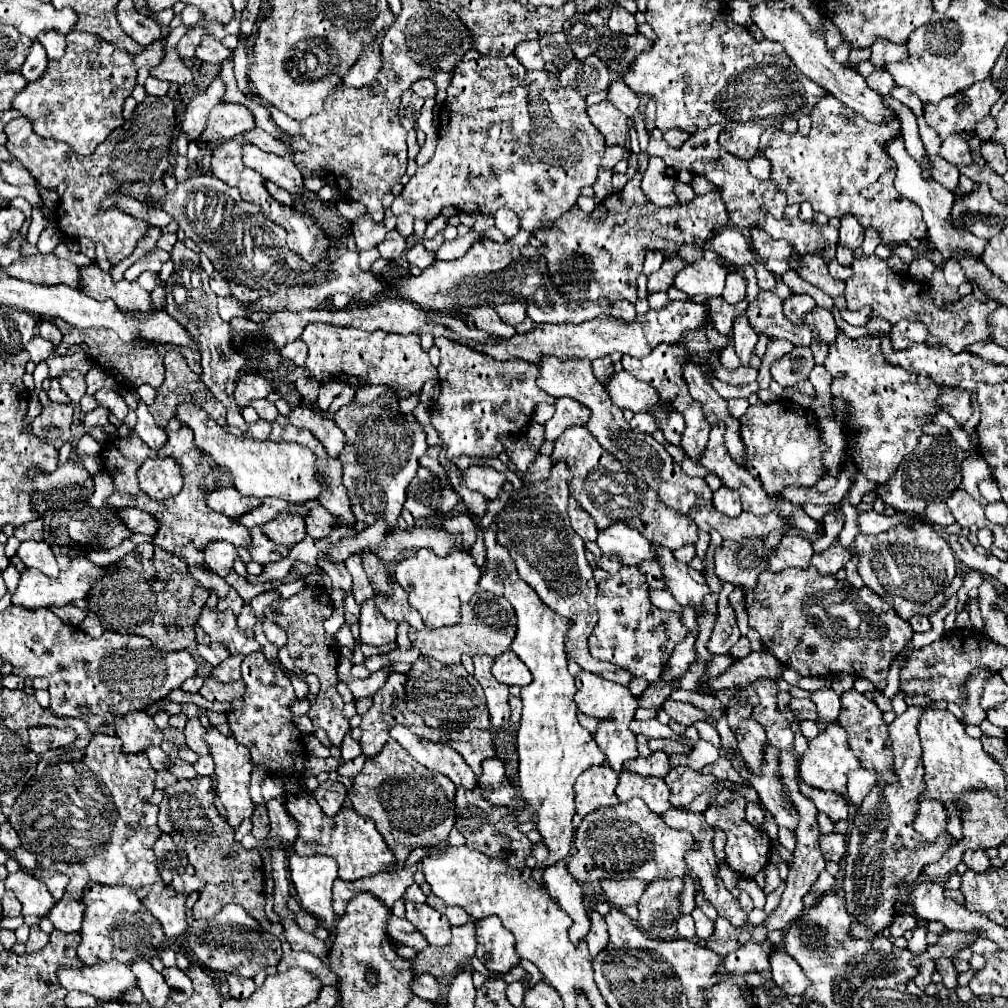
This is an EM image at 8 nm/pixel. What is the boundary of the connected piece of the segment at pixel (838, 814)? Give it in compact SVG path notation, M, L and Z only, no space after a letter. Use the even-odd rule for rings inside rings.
M799 777L799 788L804 796L808 796L815 804L819 813L824 813L833 822L846 820L850 812L850 804L846 802L844 796L832 791L816 790L812 786L806 786Z

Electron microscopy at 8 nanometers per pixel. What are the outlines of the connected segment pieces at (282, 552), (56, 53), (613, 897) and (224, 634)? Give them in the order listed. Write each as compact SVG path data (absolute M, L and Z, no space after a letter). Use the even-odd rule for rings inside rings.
M258 526L250 530L252 538L250 538L250 546L248 546L248 554L254 562L266 566L270 562L276 562L280 558L284 558L288 554L286 546L276 546L276 542L272 542Z
M48 30L44 34L40 34L40 38L36 38L44 48L50 60L58 60L64 56L64 48L66 48L66 38L54 30Z
M604 880L602 882L604 894L608 896L610 904L616 908L622 908L628 904L638 904L646 886L648 884L640 882L640 880Z
M202 608L200 616L198 616L198 624L200 628L206 630L206 634L216 640L222 642L232 656L236 654L244 654L248 656L250 652L260 650L260 644L256 640L250 640L244 630L236 624L236 616L232 614L232 610L220 612L220 610L210 610L210 608Z

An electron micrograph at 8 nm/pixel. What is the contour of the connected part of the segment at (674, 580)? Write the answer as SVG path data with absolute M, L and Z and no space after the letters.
M652 544L652 548L656 550L656 562L662 568L662 576L666 582L666 588L670 590L670 594L680 602L680 604L694 604L696 614L702 614L702 598L710 592L704 580L702 572L692 570L688 564L680 564L678 560L674 560L672 550L668 550L666 546L656 546Z

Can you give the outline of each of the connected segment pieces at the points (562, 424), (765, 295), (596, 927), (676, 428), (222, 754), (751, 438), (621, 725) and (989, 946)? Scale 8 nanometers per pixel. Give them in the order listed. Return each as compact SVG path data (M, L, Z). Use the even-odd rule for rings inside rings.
M558 398L554 416L544 424L546 440L554 442L566 428L570 428L574 424L584 426L588 422L588 418L590 418L590 410L584 404L580 404L572 398Z
M760 292L744 314L756 334L764 334L768 338L784 338L794 346L810 346L812 342L812 332L792 324L782 312L782 300L772 292Z
M598 912L590 914L590 932L584 936L584 942L588 944L590 956L596 956L608 944L606 922L604 922L604 916L600 916Z
M656 406L656 408L652 408L652 416L656 418L656 424L662 430L664 438L670 444L680 446L680 436L684 432L684 418L682 418L682 414L676 412L676 410L668 410L668 408Z
M210 724L206 728L206 734L204 734L204 740L206 744L210 746L210 754L216 762L216 780L218 780L218 786L216 786L216 796L220 798L220 802L226 806L228 810L228 824L232 828L238 828L240 822L244 818L250 818L252 812L254 812L254 806L252 806L252 800L250 800L250 794L248 794L248 784L250 784L250 770L252 770L252 762L250 762L250 752L246 746L238 744L234 736L226 736L222 734L214 724Z
M776 400L772 404L758 402L748 408L740 418L740 424L742 440L750 456L748 472L762 480L766 492L774 494L786 486L810 488L824 476L822 454L826 452L826 444L820 438L818 418L810 408L802 408L790 400Z
M580 672L576 676L576 686L578 686L578 694L576 694L578 708L586 716L592 716L592 718L601 721L598 729L608 730L608 732L596 732L594 735L595 742L600 746L600 750L608 756L610 768L616 770L616 772L622 772L622 764L626 760L638 756L636 736L628 728L630 722L634 720L634 712L638 710L638 698L634 698L626 686L614 684L614 682L604 680L604 678L596 676L596 674L590 674L590 672Z
M976 938L968 948L972 952L976 952L976 954L990 954L990 952L996 952L998 950L998 946L994 942L986 940L986 938Z

